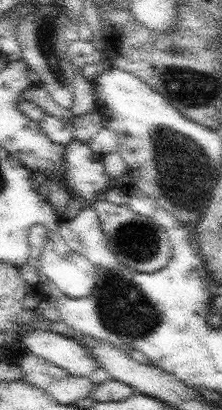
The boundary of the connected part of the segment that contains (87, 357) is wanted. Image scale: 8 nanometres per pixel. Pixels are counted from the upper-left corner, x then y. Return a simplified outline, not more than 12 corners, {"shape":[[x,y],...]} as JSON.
{"shape":[[52,329],[30,331],[22,345],[76,377],[100,367],[83,343]]}

